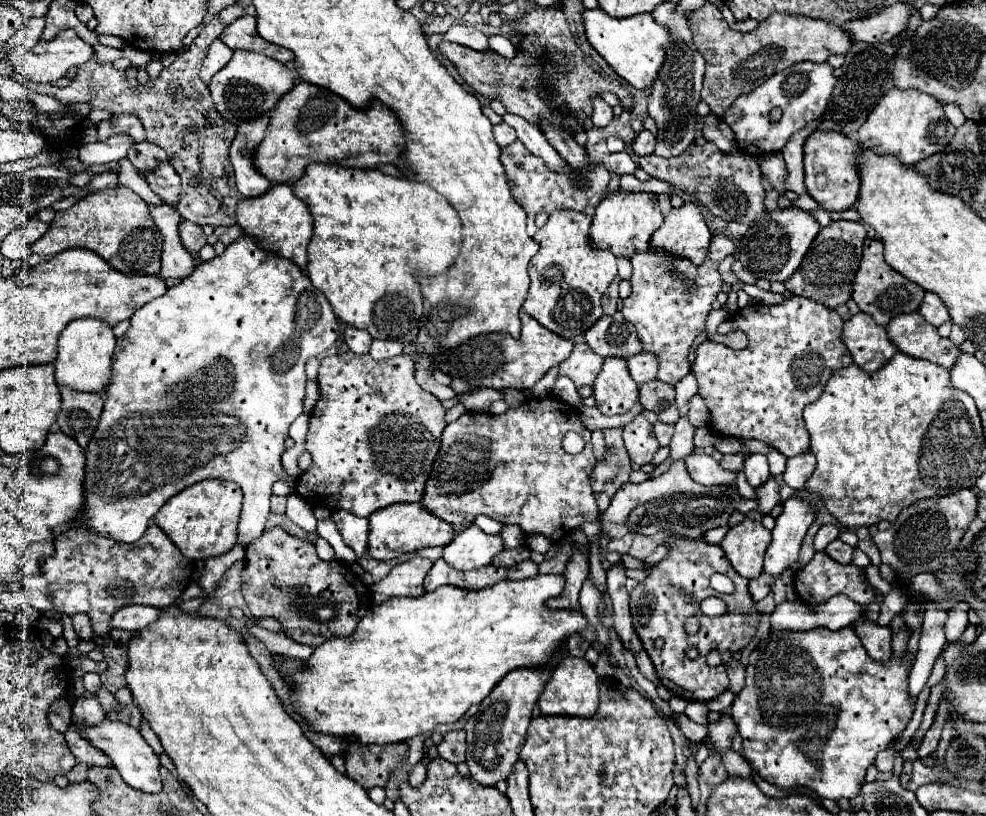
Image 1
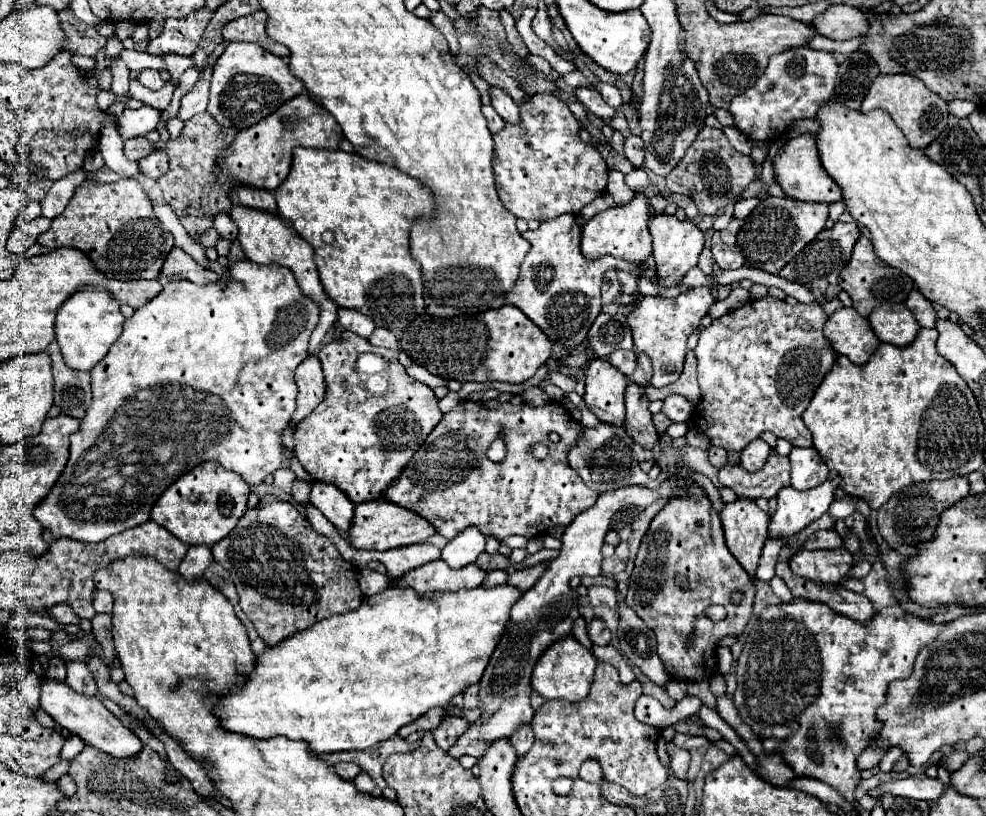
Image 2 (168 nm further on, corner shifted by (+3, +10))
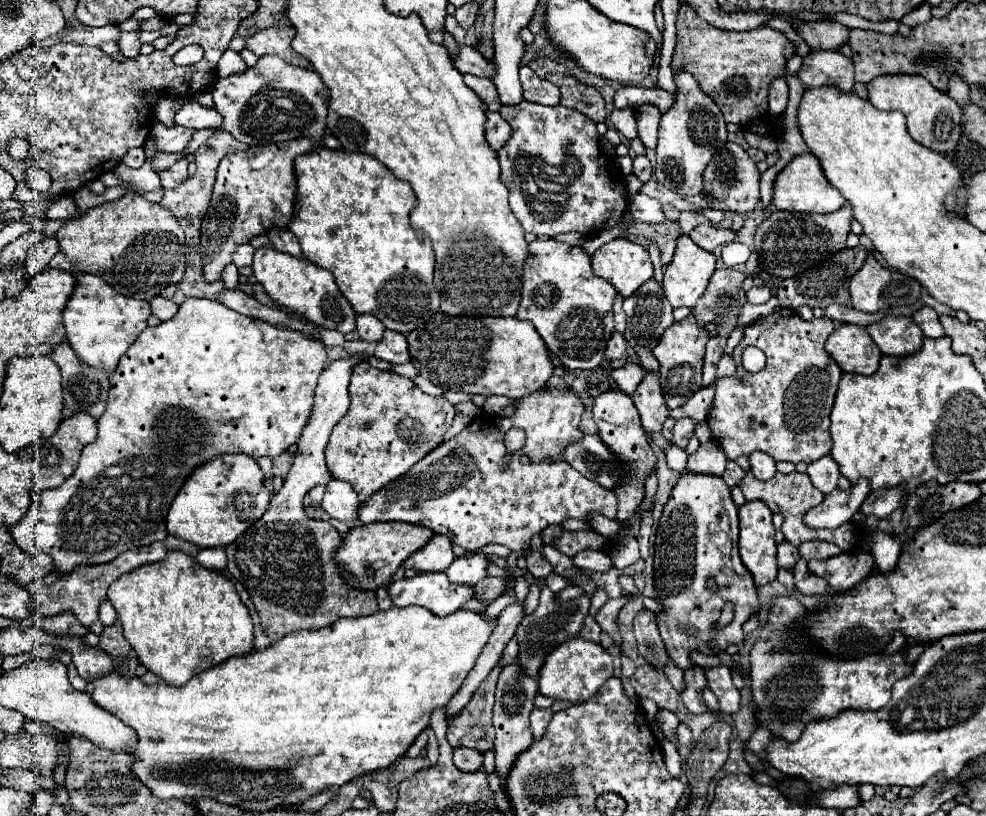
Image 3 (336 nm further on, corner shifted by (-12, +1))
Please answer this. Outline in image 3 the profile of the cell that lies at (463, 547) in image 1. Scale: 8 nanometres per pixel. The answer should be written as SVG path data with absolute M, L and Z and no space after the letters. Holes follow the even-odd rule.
M484 552L472 554L472 556L462 556L452 562L452 566L446 570L446 576L454 584L476 586L486 576L488 564L490 564L490 558Z

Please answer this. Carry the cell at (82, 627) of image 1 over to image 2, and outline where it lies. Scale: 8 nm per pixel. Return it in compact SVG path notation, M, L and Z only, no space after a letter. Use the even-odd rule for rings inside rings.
M69 605L49 607L47 613L49 613L51 619L55 619L55 621L61 623L61 625L71 625L71 623L75 625L75 623L79 623L79 617L75 617L75 613L73 613L73 609L69 609Z

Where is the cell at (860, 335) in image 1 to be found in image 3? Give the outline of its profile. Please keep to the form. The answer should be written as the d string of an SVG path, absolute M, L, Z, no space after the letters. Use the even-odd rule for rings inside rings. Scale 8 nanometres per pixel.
M842 324L836 328L826 342L826 352L844 372L858 372L864 376L874 374L882 358L868 330L856 324Z

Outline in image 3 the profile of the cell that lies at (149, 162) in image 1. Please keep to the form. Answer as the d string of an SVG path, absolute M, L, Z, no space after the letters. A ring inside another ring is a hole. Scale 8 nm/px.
M140 146L140 148L132 148L132 150L128 150L128 154L124 156L124 164L126 166L130 166L130 168L140 168L142 164L144 164L144 160L146 160L146 156L144 156L144 148Z

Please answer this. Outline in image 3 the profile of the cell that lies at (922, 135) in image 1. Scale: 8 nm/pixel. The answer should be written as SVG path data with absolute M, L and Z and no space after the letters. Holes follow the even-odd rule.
M908 74L874 78L872 82L868 82L868 94L870 104L878 110L900 110L908 118L908 134L918 144L940 154L952 154L956 150L958 138L962 134L962 108L946 92L936 90L926 78L916 78Z

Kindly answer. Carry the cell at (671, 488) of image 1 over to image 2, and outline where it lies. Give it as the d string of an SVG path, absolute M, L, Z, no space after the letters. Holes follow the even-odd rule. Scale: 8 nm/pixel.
M671 477L667 479L659 489L651 491L647 487L621 487L609 493L601 493L597 503L589 507L585 513L577 515L575 521L565 529L563 535L563 547L557 559L551 561L547 571L541 575L541 581L529 589L517 605L513 605L509 613L509 629L505 629L505 637L501 637L501 645L497 645L497 653L489 659L489 669L485 669L485 677L481 679L481 691L479 691L479 707L483 709L483 717L469 727L465 735L457 739L457 743L447 749L447 753L455 759L461 755L473 755L475 759L483 757L485 749L501 739L503 735L513 735L517 727L531 723L533 719L533 707L529 703L531 695L531 671L541 657L541 653L559 641L561 637L567 637L571 633L571 627L575 619L579 617L577 611L577 595L569 587L569 579L573 575L589 575L599 577L601 575L601 545L605 539L605 533L609 529L619 531L629 523L629 517L641 513L647 505L657 501L657 497L673 497L677 493L685 493L683 485L687 481Z

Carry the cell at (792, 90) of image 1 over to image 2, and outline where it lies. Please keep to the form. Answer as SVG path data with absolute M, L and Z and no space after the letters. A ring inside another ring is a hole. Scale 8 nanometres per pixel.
M807 45L773 55L757 83L731 101L729 111L735 119L737 129L741 129L753 141L771 143L781 137L793 121L805 117L813 119L819 107L833 95L837 71L839 65L833 59L833 53L815 51Z

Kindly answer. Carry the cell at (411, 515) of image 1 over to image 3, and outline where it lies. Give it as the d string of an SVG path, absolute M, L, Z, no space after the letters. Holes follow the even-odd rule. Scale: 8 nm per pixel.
M372 522L372 524L358 524L344 536L344 546L340 548L340 566L344 566L344 574L356 582L356 586L366 590L376 590L390 582L392 574L400 568L400 564L412 556L416 550L428 544L434 536L430 528L412 526L406 522Z

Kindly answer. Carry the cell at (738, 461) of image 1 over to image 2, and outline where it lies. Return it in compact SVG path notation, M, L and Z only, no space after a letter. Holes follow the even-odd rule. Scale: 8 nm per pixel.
M711 445L707 451L709 451L709 461L711 461L711 465L713 465L715 469L721 469L721 467L727 465L727 451L725 451L725 449Z

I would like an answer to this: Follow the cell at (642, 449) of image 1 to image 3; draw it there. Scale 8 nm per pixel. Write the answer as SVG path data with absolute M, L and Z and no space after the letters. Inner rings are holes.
M646 374L646 378L640 382L636 392L632 394L634 404L640 412L642 426L648 434L660 434L662 424L668 418L668 406L660 390L658 374Z

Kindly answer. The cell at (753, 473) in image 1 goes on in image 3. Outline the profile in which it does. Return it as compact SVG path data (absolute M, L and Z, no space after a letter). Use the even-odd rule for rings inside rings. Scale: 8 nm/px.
M752 452L748 460L750 460L750 470L758 480L770 480L776 474L776 460L766 452Z

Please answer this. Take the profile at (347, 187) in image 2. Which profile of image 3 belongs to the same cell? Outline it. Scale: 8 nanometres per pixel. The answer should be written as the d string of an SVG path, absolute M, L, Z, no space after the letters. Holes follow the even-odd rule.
M324 146L298 156L294 170L298 190L288 228L296 234L304 258L330 270L352 308L358 314L374 314L388 330L408 334L428 322L438 312L440 294L432 284L434 252L430 239L424 237L421 241L429 244L430 250L420 250L420 240L410 224L410 210L416 206L416 196L408 182L396 180L384 164L368 154L328 150Z

